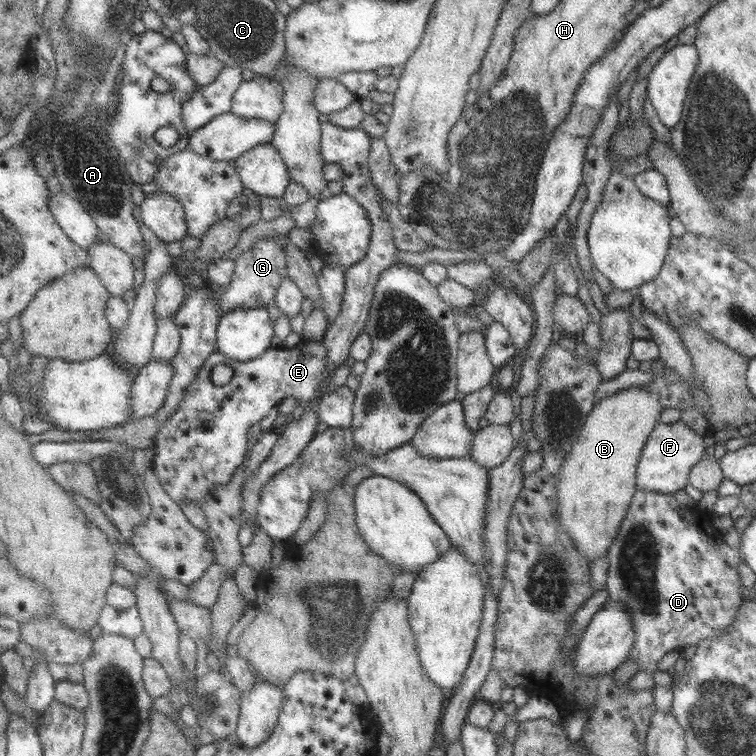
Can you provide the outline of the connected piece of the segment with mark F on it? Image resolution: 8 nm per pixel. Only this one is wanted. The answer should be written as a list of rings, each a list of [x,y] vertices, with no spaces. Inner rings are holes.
[[[679,419],[671,423],[658,422],[647,435],[647,441],[641,449],[635,471],[636,488],[665,494],[673,494],[676,490],[685,488],[691,467],[705,454],[706,445],[701,436]]]

